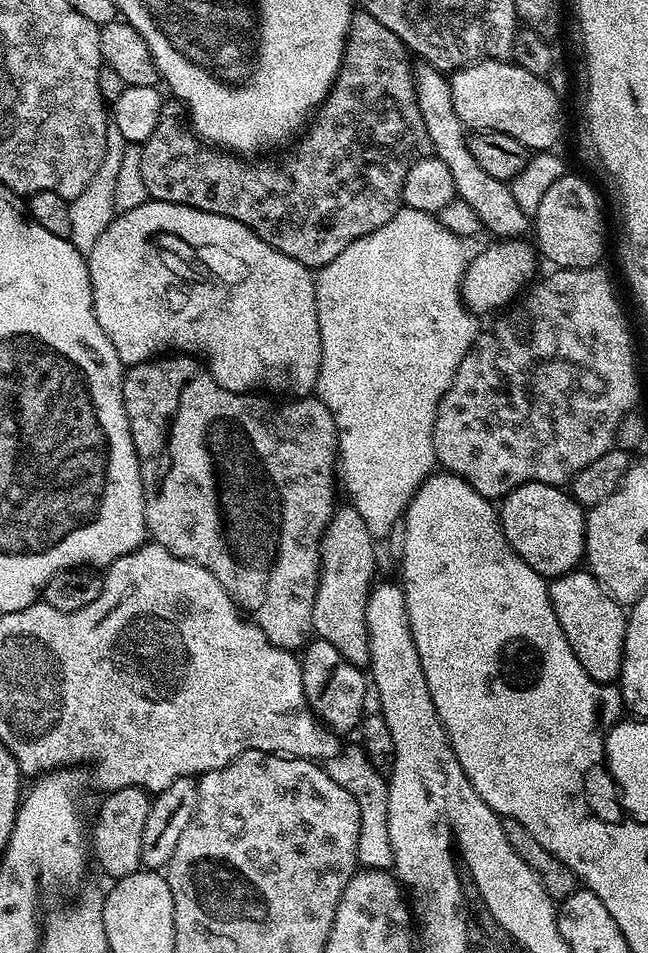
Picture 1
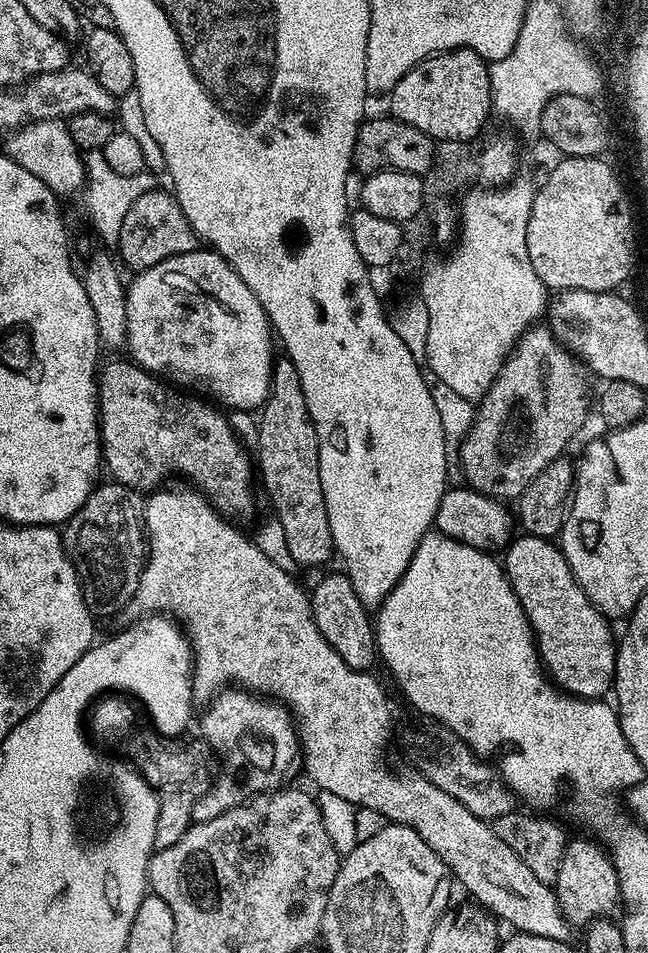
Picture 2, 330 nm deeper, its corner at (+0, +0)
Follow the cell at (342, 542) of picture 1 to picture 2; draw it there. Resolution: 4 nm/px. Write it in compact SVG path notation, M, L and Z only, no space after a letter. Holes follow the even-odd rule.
M281 358L272 365L272 385L258 416L254 444L260 447L258 480L264 483L264 492L276 511L273 512L274 519L286 534L290 558L294 558L301 569L316 568L333 559L330 518L326 518L326 498L322 494L318 466L316 423L306 410L306 398L302 394L298 370L294 370L292 360Z

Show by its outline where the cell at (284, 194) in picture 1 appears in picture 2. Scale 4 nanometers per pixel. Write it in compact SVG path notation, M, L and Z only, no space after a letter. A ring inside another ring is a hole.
M153 190L142 194L134 206L130 206L130 214L122 221L122 234L118 251L119 259L132 267L132 270L143 270L154 266L171 256L197 251L202 241L196 231L186 222L186 214L182 214L182 206L178 206L175 195L171 191Z

